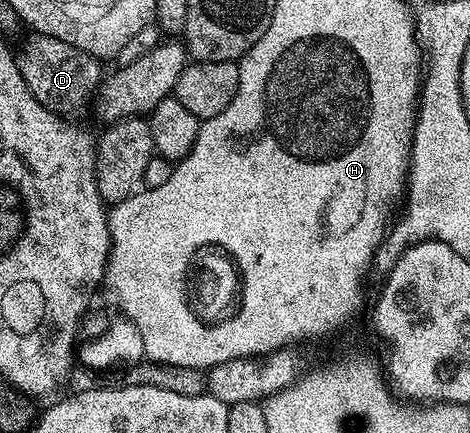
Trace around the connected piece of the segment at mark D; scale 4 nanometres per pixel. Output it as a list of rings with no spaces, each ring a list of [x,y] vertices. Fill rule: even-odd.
[[[35,31],[29,34],[16,57],[16,65],[22,71],[22,79],[26,79],[26,87],[30,87],[34,99],[38,99],[42,107],[65,119],[72,119],[91,101],[93,104],[102,85],[102,61],[57,37]]]

